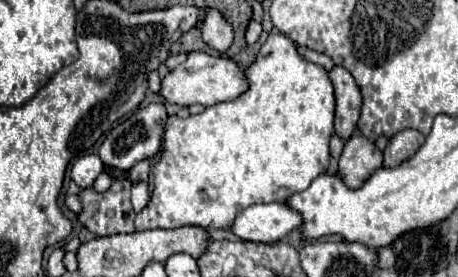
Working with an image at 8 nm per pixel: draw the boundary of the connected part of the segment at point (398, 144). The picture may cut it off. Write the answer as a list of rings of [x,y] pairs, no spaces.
[[[401,130],[399,134],[395,134],[385,152],[383,152],[383,166],[385,168],[397,168],[401,166],[407,158],[411,158],[421,144],[425,142],[425,136],[417,130]]]

